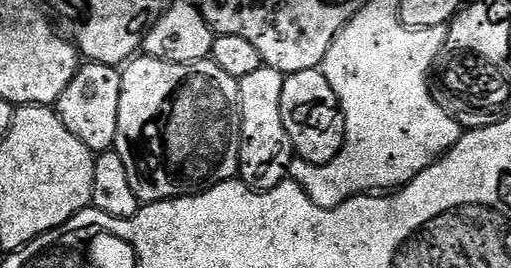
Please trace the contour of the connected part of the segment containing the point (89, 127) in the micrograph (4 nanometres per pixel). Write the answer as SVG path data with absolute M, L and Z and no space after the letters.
M96 61L80 64L69 87L61 91L57 112L61 123L98 155L114 150L117 139L117 107L121 107L121 83L123 74L116 66L102 65Z

